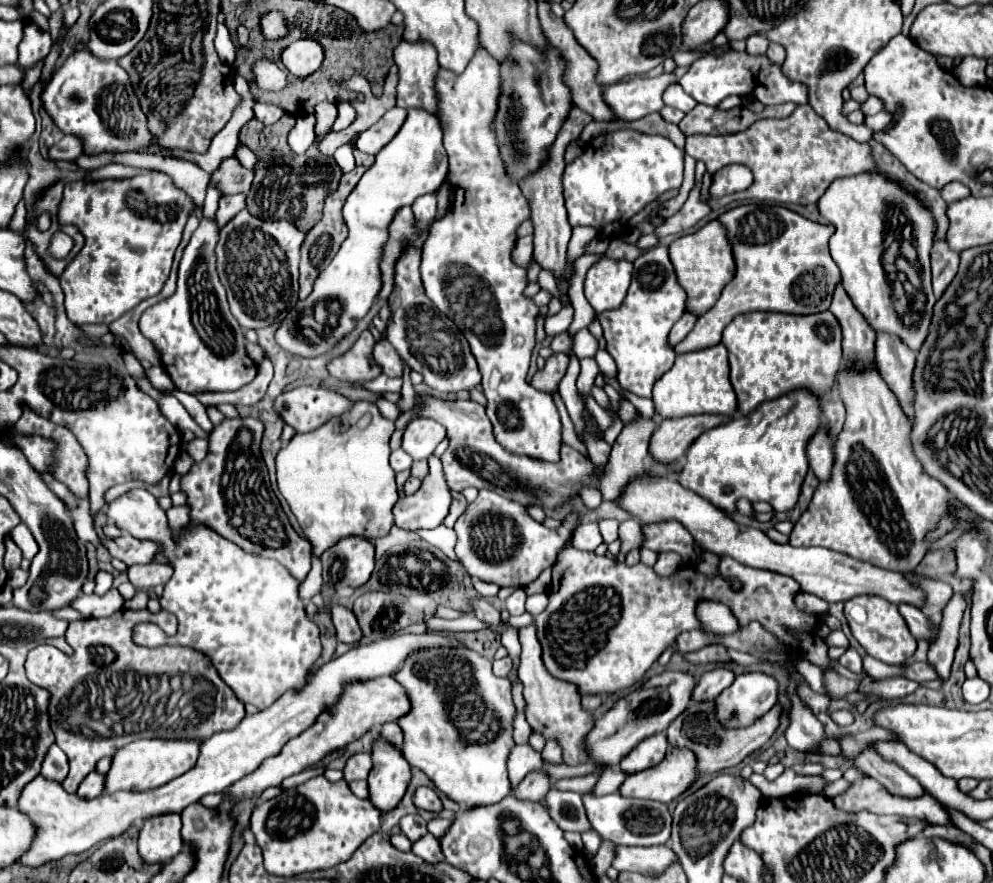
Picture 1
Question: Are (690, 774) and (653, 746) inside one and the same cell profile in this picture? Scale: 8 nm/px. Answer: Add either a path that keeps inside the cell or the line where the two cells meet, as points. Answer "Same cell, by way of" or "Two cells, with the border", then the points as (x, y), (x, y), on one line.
Two cells, with the border (627, 776), (644, 771), (644, 769), (649, 769), (650, 767), (655, 767), (664, 760), (670, 749)

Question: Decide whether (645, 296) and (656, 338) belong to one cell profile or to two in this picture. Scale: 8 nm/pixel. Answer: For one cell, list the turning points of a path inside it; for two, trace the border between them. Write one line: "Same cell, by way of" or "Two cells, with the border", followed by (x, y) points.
Same cell, by way of (643, 307)

